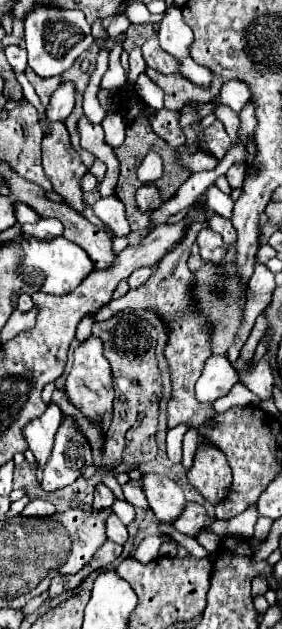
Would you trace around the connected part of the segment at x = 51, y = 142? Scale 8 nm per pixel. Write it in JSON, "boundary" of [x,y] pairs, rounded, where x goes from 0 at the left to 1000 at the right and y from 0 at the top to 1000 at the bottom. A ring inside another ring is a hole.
{"boundary":[[[152,181],[145,194],[167,203],[167,213],[152,219],[160,277],[181,286],[195,305],[216,308],[223,318],[252,331],[266,331],[280,340],[294,340],[294,312],[280,302],[280,286],[309,273],[309,267],[252,232],[252,219],[245,219],[245,207],[230,200],[230,191],[174,194],[167,181]]]}

